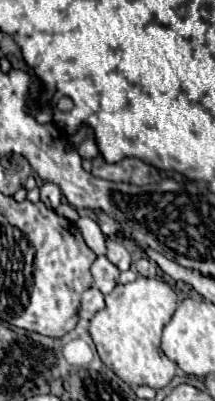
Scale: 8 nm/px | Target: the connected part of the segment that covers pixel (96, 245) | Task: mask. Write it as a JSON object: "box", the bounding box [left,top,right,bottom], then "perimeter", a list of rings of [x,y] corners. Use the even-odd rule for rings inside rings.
{"box":[77,217,105,255],"perimeter":[[[79,217],[77,219],[77,227],[87,243],[87,247],[95,253],[95,255],[105,255],[105,235],[101,233],[99,225],[95,219],[91,217]]]}

